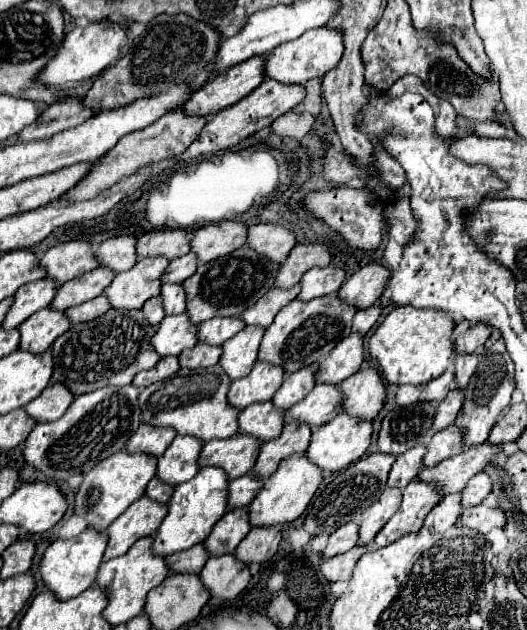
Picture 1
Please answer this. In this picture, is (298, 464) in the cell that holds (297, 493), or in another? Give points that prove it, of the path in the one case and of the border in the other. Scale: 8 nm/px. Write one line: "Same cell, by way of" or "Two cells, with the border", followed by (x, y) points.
Same cell, by way of (296, 480)

